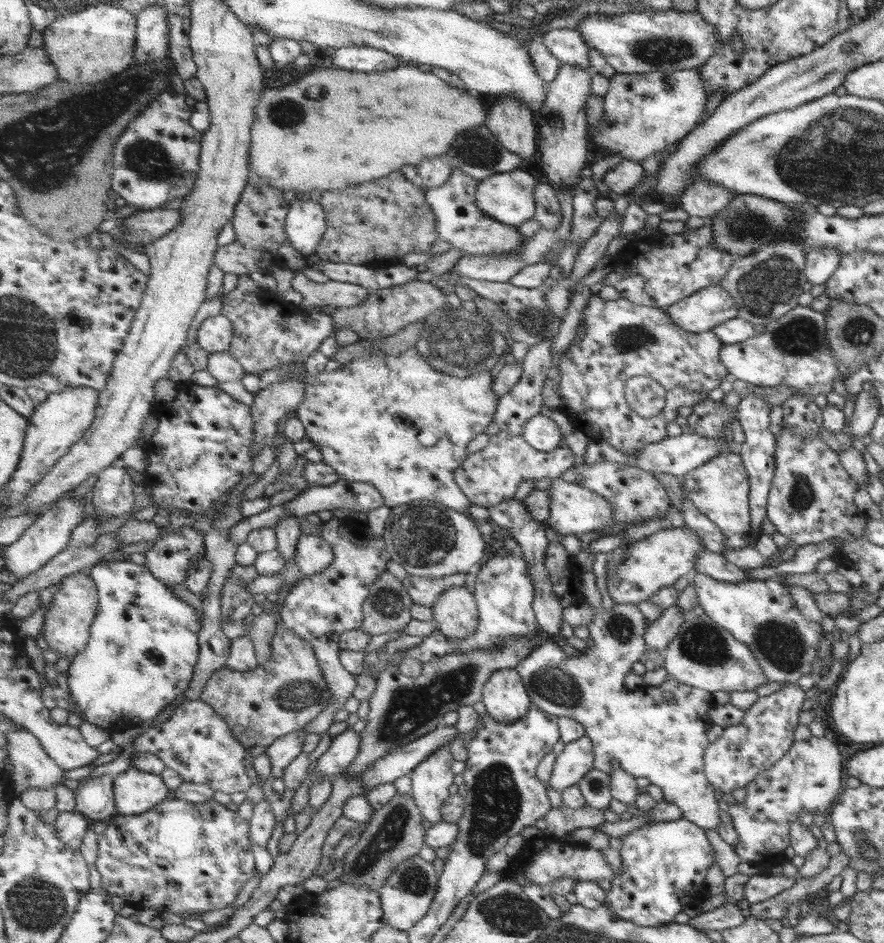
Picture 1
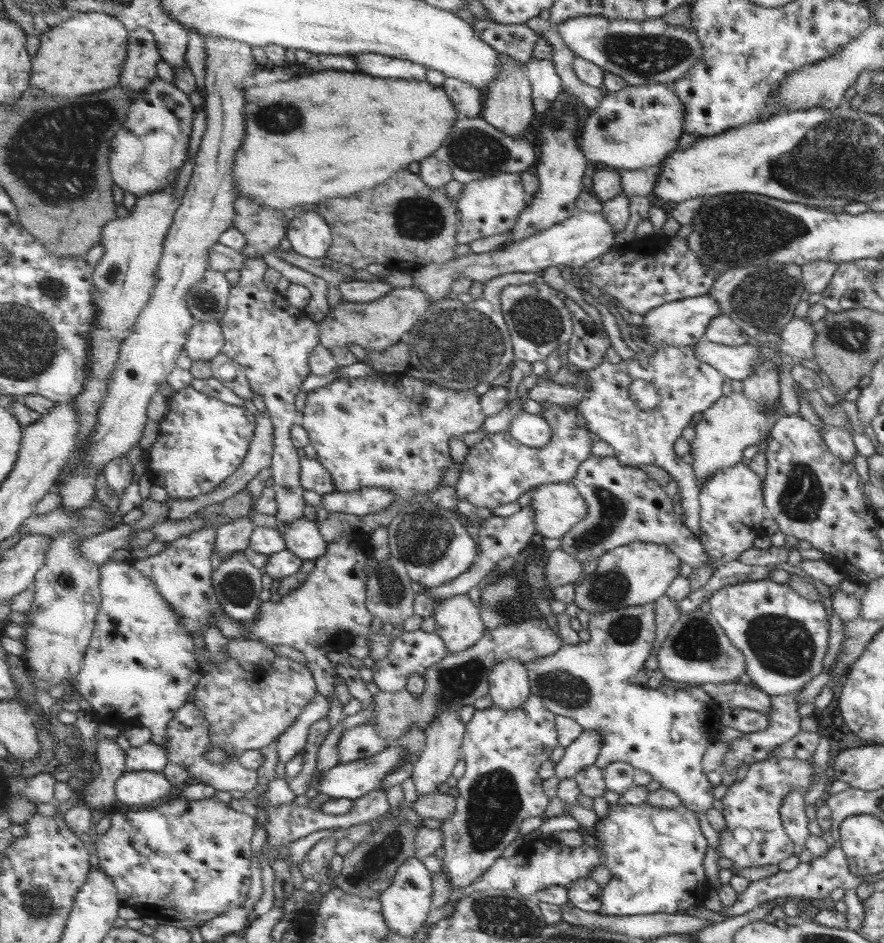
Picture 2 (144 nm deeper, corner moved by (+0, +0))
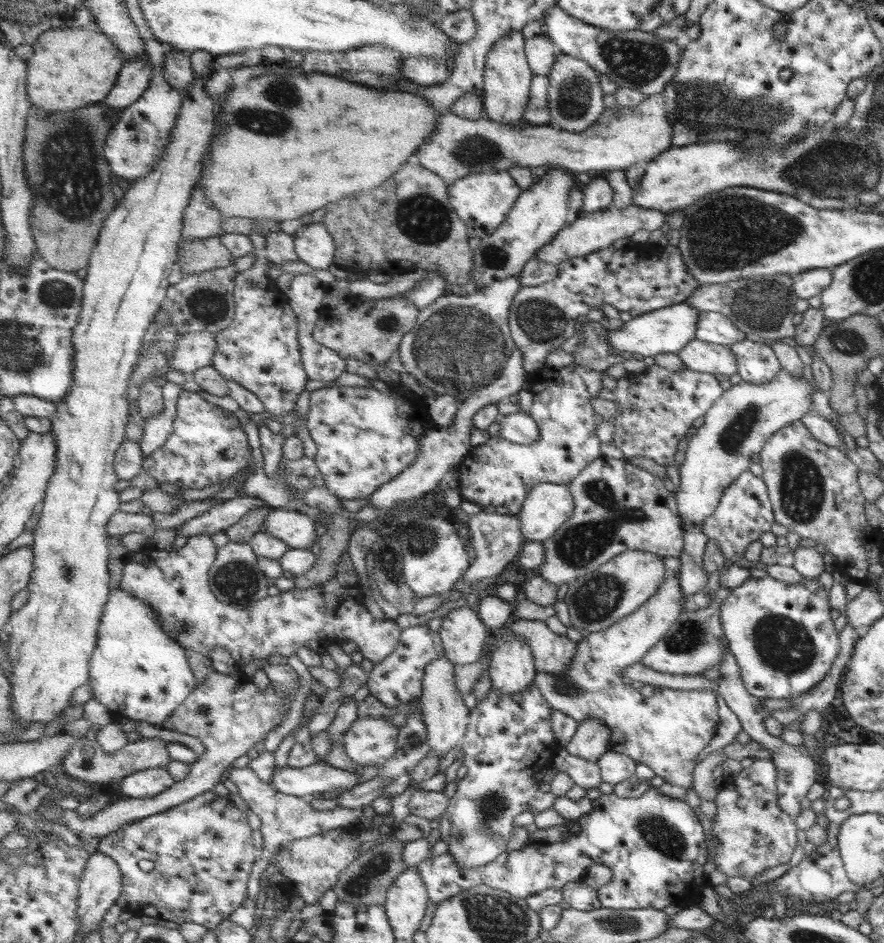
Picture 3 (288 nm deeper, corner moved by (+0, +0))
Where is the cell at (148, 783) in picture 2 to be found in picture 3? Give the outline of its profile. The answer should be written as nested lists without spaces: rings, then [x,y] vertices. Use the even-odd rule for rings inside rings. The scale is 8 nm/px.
[[[157,768],[157,770],[143,770],[135,772],[123,780],[119,780],[119,792],[125,798],[157,798],[165,794],[165,790],[171,790],[175,786],[175,778],[169,774],[167,768]]]

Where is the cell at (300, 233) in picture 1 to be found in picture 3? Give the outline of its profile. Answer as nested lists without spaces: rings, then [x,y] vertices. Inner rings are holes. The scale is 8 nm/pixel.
[[[323,220],[303,224],[293,236],[301,260],[311,268],[327,270],[331,264],[335,264],[337,240],[333,238],[333,232]]]

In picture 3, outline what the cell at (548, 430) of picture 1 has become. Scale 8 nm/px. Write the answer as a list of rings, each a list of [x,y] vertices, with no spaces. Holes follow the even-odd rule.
[[[511,414],[501,418],[501,436],[515,444],[537,444],[541,440],[541,424],[531,414]]]

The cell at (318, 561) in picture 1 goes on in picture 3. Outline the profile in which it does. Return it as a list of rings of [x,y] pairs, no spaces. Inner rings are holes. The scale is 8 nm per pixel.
[[[273,510],[265,520],[267,532],[283,540],[291,550],[309,550],[319,544],[315,520],[297,510]]]

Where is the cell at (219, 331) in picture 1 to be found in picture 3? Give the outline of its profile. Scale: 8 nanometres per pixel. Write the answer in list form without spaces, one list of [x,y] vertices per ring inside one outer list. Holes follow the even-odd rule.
[[[213,330],[189,332],[177,346],[177,354],[173,358],[171,370],[181,370],[187,374],[193,374],[199,368],[211,366],[215,362],[215,354],[219,350],[217,340],[219,340],[217,332],[213,332]]]

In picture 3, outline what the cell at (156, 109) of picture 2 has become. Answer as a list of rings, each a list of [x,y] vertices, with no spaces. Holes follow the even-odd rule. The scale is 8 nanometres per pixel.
[[[155,74],[149,90],[135,104],[125,108],[121,122],[113,126],[115,130],[109,136],[105,156],[109,158],[109,166],[113,168],[117,180],[135,184],[141,182],[141,178],[155,174],[157,164],[161,164],[169,152],[169,146],[173,146],[173,134],[177,130],[181,110],[185,110],[185,96],[173,84],[169,84],[163,74]]]

